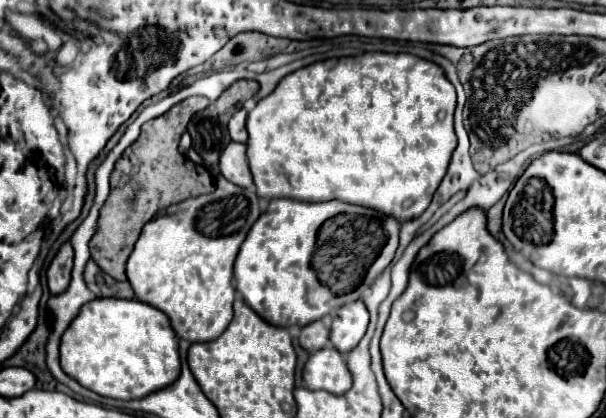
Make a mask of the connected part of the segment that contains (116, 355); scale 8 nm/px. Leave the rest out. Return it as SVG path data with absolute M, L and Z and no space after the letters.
M100 300L86 304L60 344L60 364L84 388L106 398L136 400L158 392L180 376L178 336L164 312L140 300Z

